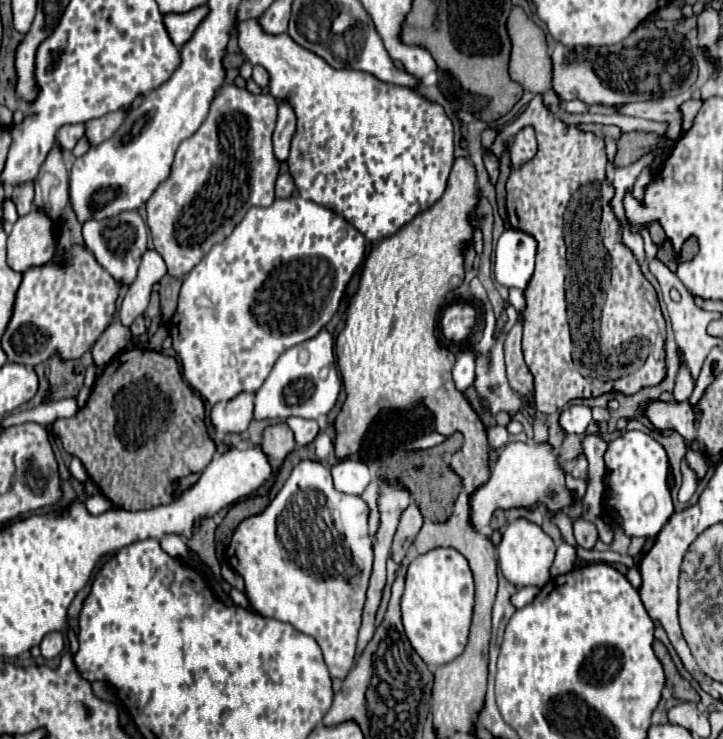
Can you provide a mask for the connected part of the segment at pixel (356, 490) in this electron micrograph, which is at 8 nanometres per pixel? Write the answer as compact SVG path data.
M342 459L330 469L330 473L334 479L334 487L342 493L360 495L370 483L370 471L362 461Z

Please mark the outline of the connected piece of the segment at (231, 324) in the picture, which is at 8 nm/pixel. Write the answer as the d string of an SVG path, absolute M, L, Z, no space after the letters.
M288 197L270 207L252 207L232 235L186 275L180 289L170 335L188 385L210 405L242 391L258 391L284 351L312 339L332 319L350 277L364 261L364 249L366 239L346 219L308 199Z

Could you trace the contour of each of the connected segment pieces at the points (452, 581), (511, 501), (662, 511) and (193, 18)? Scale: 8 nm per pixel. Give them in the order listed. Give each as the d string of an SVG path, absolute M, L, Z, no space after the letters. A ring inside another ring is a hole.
M432 549L424 555L416 555L408 565L406 589L400 605L406 637L412 643L414 651L424 659L424 663L428 663L428 667L438 667L460 657L468 643L468 629L474 607L474 581L464 555L460 555L456 549Z
M506 443L500 451L496 465L490 469L490 479L470 495L470 523L476 531L488 533L488 521L496 509L530 507L536 501L544 503L550 511L558 511L572 503L564 485L564 471L556 463L556 455L548 443Z
M626 431L608 443L604 471L604 509L620 519L620 527L628 537L656 537L674 511L668 487L670 465L664 447L642 431Z
M200 5L192 11L186 11L184 15L164 15L164 25L166 25L166 31L172 39L172 43L176 43L176 47L182 47L194 33L194 29L200 25L200 21L206 17L208 13L208 7L206 5Z

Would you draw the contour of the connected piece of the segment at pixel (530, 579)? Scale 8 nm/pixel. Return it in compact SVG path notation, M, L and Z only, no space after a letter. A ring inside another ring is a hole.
M524 517L508 523L496 551L498 551L498 559L500 559L500 571L512 585L516 585L516 587L526 587L526 585L542 587L550 579L548 569L554 561L556 545L536 523L532 523Z

